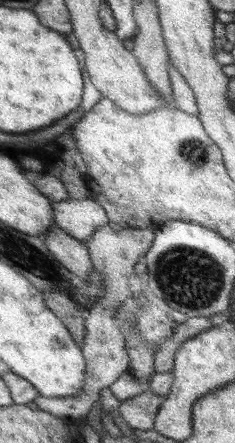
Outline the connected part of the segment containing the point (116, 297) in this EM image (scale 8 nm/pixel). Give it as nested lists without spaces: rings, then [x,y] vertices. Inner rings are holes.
[[[109,225],[99,228],[93,235],[91,242],[87,243],[96,268],[105,275],[105,290],[101,297],[93,300],[90,305],[87,328],[89,334],[85,338],[84,354],[88,360],[87,381],[84,392],[79,397],[47,398],[41,394],[37,397],[36,404],[40,409],[56,415],[57,417],[83,420],[101,400],[101,392],[105,388],[113,387],[123,374],[131,371],[131,356],[128,352],[128,337],[125,336],[123,324],[119,322],[119,309],[123,303],[133,297],[129,288],[129,276],[135,274],[135,266],[144,261],[145,257],[155,245],[157,233],[153,229],[137,229],[135,227],[115,230]]]

